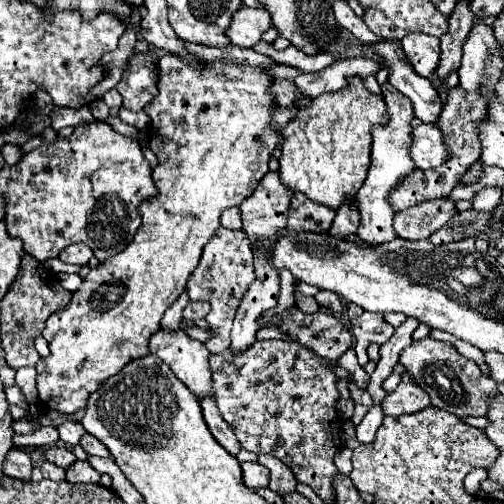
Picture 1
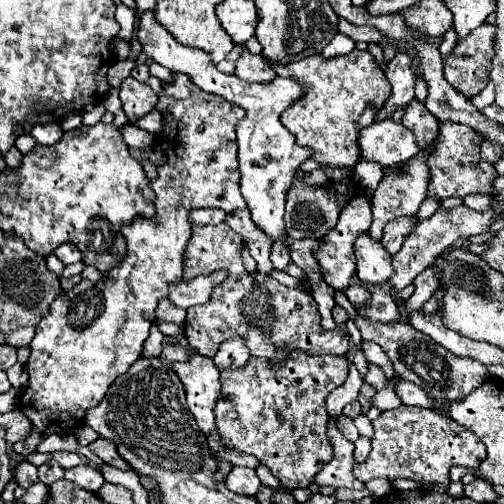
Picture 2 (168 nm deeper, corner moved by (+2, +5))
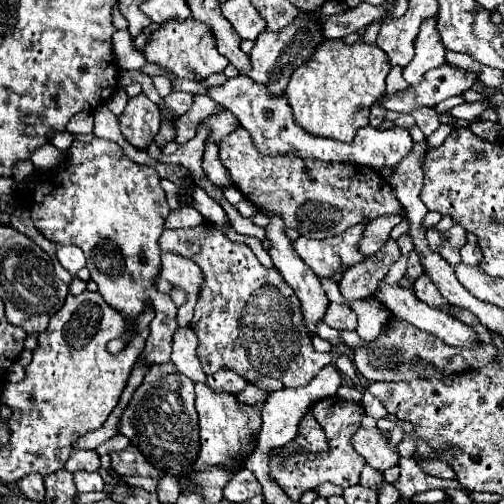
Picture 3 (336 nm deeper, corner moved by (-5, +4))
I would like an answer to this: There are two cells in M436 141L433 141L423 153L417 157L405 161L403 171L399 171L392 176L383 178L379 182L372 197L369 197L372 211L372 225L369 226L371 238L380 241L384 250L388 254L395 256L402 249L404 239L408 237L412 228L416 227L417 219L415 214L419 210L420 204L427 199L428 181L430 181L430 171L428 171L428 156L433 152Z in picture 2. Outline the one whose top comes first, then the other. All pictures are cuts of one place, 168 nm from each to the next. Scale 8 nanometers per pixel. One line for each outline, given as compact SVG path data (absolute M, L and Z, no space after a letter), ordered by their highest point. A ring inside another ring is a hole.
M433 141L423 153L419 153L417 157L405 161L403 171L399 171L392 176L383 178L379 182L372 197L369 197L372 211L372 225L369 226L371 238L380 241L383 236L383 228L386 224L395 218L415 217L417 210L423 200L427 199L428 181L430 181L430 171L428 171L428 156L433 152L436 141Z
M400 217L388 222L383 228L383 236L380 240L384 250L392 257L395 256L402 249L404 239L408 237L412 228L416 227L416 223L416 217Z

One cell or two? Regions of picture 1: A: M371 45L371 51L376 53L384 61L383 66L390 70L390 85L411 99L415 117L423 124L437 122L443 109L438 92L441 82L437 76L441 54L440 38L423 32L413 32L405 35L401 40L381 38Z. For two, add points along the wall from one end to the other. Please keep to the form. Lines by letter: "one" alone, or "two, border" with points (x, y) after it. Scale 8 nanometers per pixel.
A: two, border (401, 40), (401, 49), (413, 68), (438, 89)

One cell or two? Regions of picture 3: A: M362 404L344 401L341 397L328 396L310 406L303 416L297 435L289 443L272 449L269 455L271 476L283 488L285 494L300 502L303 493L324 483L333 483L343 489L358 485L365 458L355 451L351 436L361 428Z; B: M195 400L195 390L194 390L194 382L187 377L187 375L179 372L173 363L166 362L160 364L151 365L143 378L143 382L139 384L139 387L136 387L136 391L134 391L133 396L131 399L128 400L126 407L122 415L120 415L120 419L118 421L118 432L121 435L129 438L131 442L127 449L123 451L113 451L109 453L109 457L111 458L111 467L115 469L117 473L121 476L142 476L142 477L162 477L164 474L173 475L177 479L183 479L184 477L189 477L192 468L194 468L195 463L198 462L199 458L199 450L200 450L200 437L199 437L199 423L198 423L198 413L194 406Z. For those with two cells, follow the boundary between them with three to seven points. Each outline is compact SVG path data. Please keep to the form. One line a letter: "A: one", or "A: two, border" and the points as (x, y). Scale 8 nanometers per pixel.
A: two, border (309, 412), (324, 431), (328, 450), (320, 455), (293, 453), (288, 457), (271, 453)
B: two, border (130, 445), (132, 444), (148, 462), (161, 469), (164, 473)

